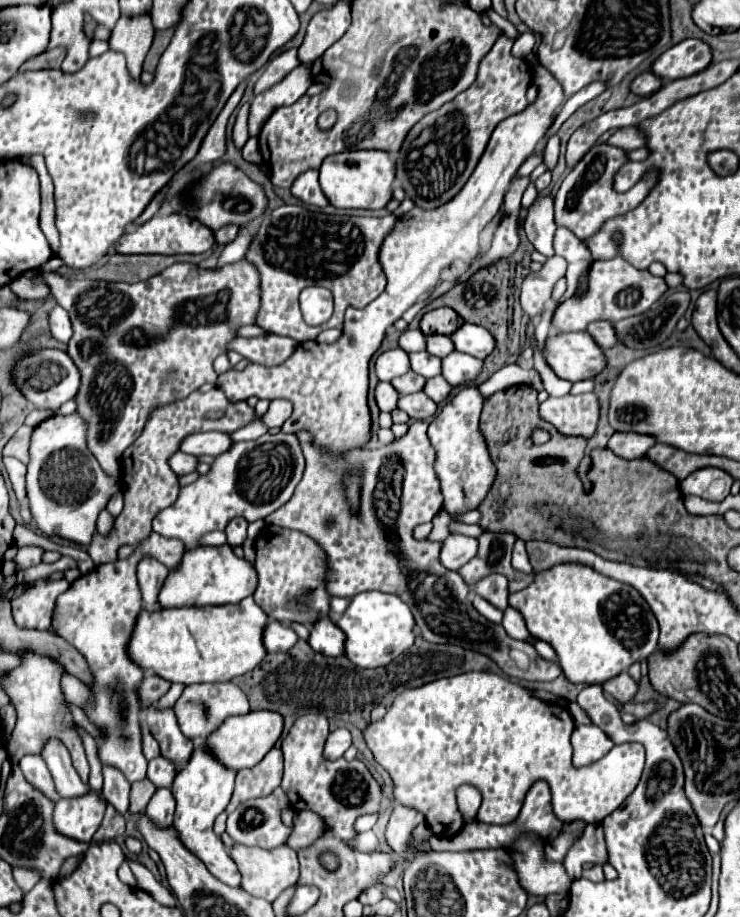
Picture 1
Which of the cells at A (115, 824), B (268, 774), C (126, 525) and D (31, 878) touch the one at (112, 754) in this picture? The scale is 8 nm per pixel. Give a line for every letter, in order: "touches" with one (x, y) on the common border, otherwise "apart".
A: apart
B: apart
C: touches (106, 563)
D: apart

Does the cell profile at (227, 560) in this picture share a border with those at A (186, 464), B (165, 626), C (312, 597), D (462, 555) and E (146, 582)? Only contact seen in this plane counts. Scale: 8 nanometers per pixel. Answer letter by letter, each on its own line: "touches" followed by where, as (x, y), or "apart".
A: apart
B: touches (205, 605)
C: touches (257, 578)
D: apart
E: touches (160, 589)

